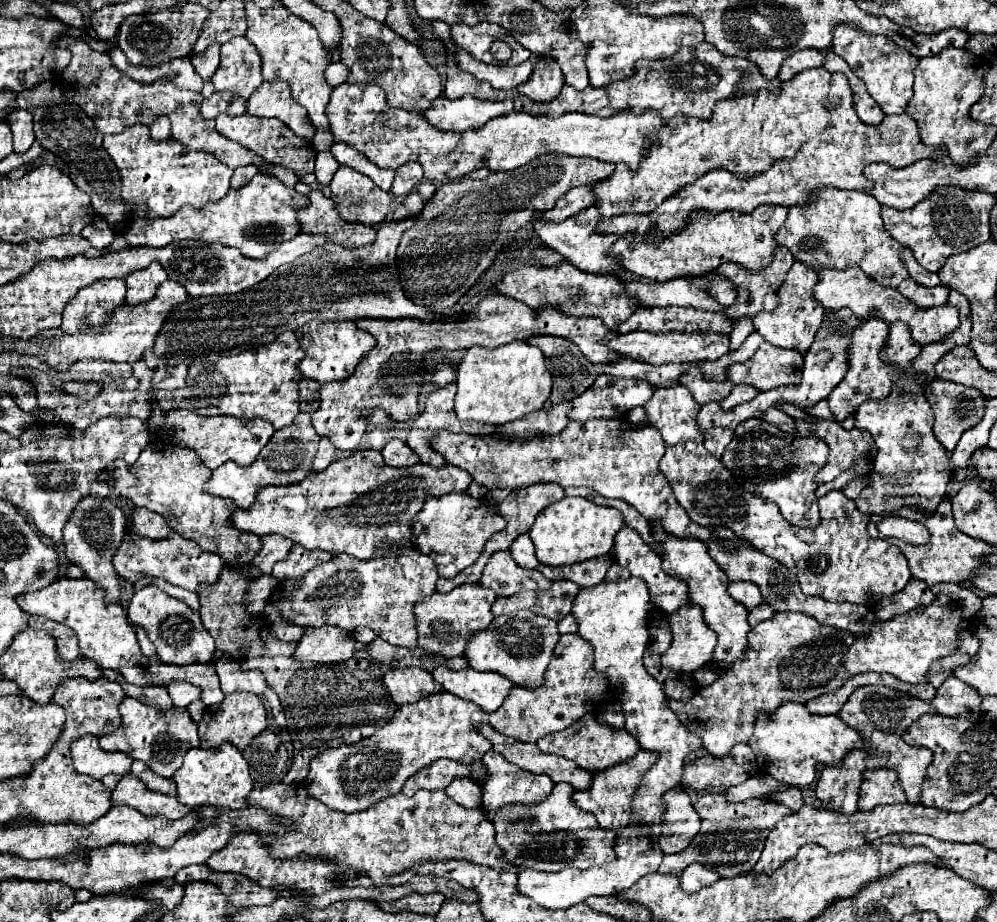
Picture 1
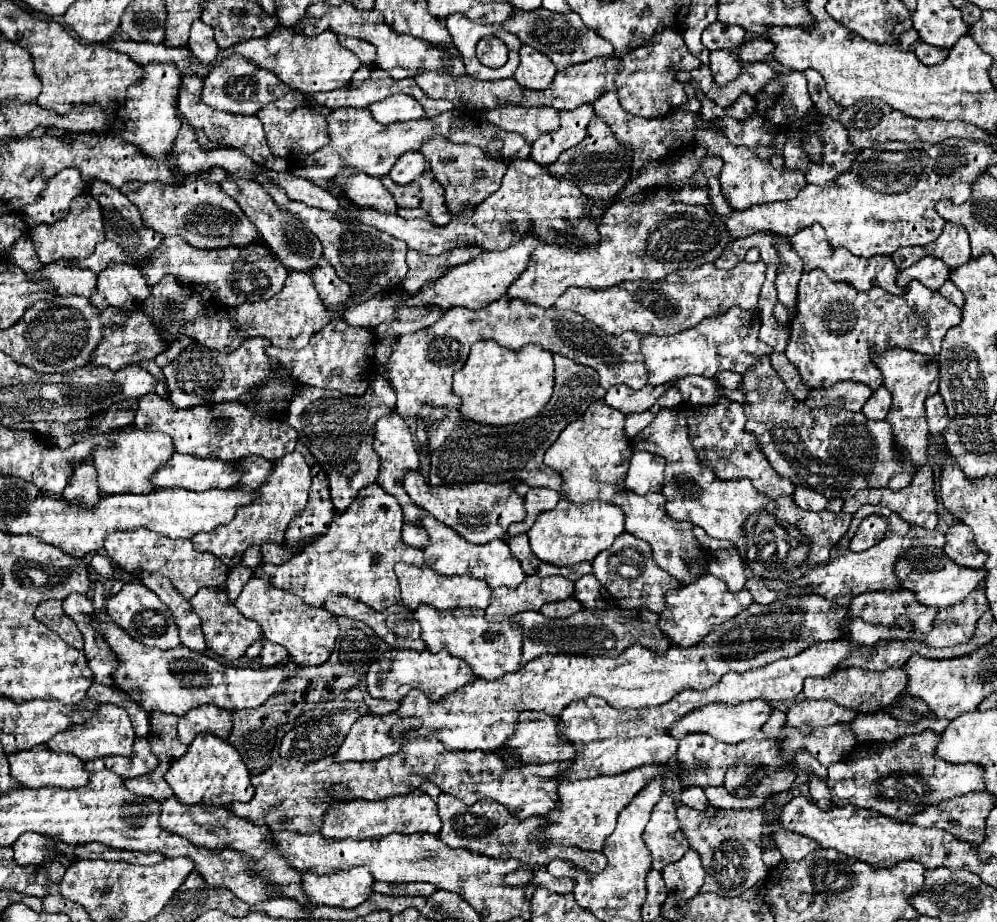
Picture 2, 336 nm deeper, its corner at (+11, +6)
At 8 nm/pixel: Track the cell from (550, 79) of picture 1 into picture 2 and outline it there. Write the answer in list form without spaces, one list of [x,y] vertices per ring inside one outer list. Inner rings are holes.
[[[523,45],[519,51],[519,59],[521,63],[513,75],[519,85],[535,91],[547,89],[551,85],[557,69],[551,63],[551,59],[547,59],[547,55],[533,49],[531,45]]]

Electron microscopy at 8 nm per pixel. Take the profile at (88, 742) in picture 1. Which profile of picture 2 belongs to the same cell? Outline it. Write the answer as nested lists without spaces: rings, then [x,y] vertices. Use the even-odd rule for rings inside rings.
[[[37,745],[35,749],[29,751],[17,751],[7,755],[9,759],[9,773],[13,777],[13,781],[17,781],[23,787],[31,787],[31,789],[39,789],[39,787],[63,787],[63,789],[77,789],[87,785],[89,781],[89,773],[83,769],[85,761],[79,761],[77,757],[71,757],[69,753],[51,753],[47,751],[45,745]]]

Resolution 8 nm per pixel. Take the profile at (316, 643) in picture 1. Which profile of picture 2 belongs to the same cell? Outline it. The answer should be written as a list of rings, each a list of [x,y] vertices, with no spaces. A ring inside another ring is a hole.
[[[251,577],[239,593],[235,607],[243,617],[257,621],[263,629],[263,637],[271,643],[285,647],[287,653],[295,659],[295,663],[301,667],[323,665],[333,653],[335,639],[339,635],[337,617],[325,611],[323,607],[311,607],[305,601],[301,601],[301,597],[269,585],[265,579]]]

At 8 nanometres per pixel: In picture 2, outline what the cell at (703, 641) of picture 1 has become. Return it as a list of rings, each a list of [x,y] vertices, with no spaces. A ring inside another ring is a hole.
[[[707,573],[701,575],[695,583],[685,585],[667,595],[667,605],[659,615],[659,627],[663,629],[663,633],[667,633],[667,637],[671,637],[671,643],[681,647],[693,647],[699,641],[703,641],[703,638],[716,626],[733,619],[735,615],[745,611],[751,603],[753,597],[747,589],[743,589],[741,593],[731,593],[725,581]]]

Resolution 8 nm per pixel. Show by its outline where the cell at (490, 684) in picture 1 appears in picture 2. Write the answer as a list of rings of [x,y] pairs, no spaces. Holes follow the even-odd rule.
[[[391,649],[385,655],[381,655],[375,663],[371,663],[365,681],[367,691],[375,699],[385,701],[401,701],[411,689],[421,689],[429,699],[439,701],[451,693],[455,693],[459,687],[467,685],[475,675],[471,673],[471,667],[465,661],[459,661],[457,657],[451,657],[447,651],[431,653],[431,651],[399,651]]]

